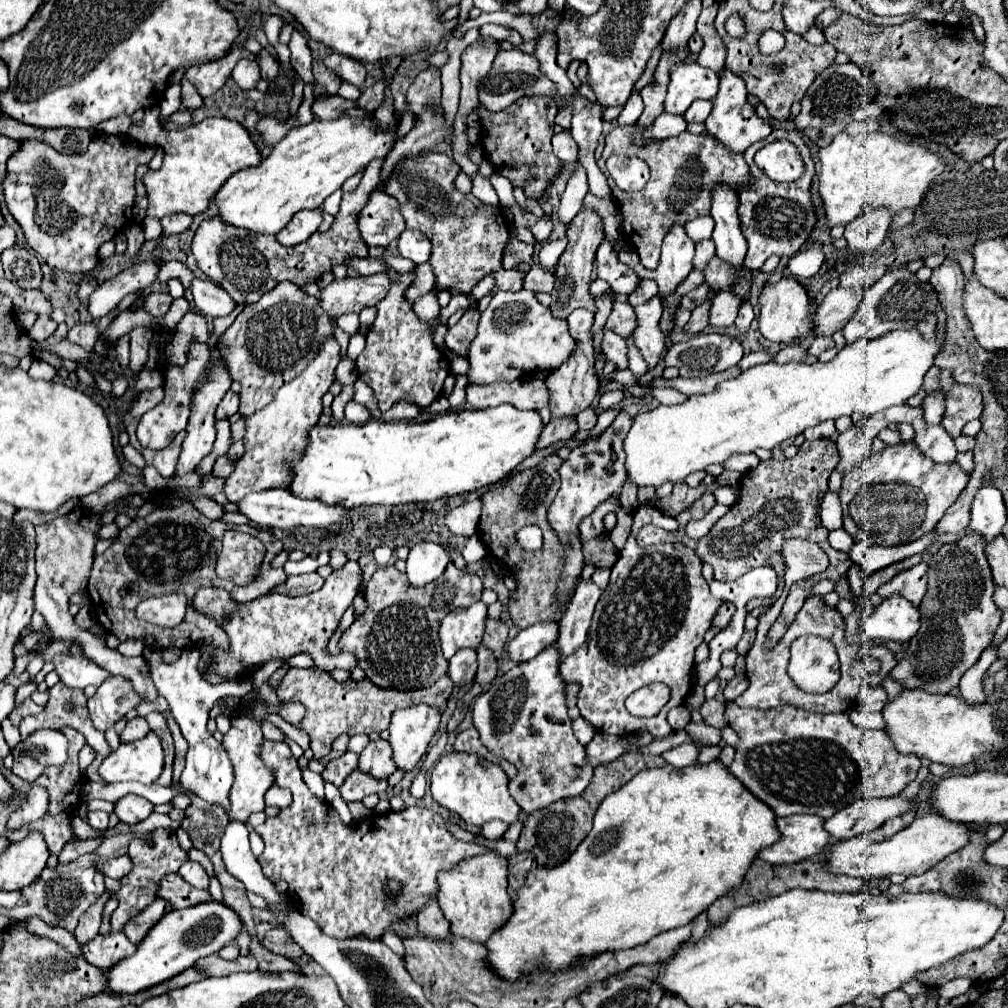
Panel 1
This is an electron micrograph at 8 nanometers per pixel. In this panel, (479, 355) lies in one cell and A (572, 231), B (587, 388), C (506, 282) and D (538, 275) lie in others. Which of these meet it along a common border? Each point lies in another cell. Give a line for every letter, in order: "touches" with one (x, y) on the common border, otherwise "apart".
A: touches (554, 315)
B: touches (575, 344)
C: touches (507, 289)
D: touches (530, 289)

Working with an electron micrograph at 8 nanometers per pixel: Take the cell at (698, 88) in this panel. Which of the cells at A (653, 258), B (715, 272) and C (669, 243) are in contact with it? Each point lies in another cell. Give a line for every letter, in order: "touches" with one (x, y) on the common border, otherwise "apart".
A: touches (667, 88)
B: apart
C: apart

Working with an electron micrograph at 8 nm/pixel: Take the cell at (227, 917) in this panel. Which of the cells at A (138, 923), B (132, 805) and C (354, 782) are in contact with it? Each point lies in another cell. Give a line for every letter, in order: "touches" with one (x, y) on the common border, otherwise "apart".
A: touches (153, 926)
B: apart
C: apart

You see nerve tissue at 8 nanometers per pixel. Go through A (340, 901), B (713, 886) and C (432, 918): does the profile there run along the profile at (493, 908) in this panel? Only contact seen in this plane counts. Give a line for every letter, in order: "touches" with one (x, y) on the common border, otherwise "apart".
A: touches (454, 867)
B: touches (503, 924)
C: touches (445, 916)

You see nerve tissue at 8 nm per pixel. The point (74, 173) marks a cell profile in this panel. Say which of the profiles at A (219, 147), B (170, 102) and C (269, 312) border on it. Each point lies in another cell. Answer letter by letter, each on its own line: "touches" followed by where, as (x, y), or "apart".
A: touches (140, 143)
B: apart
C: apart

